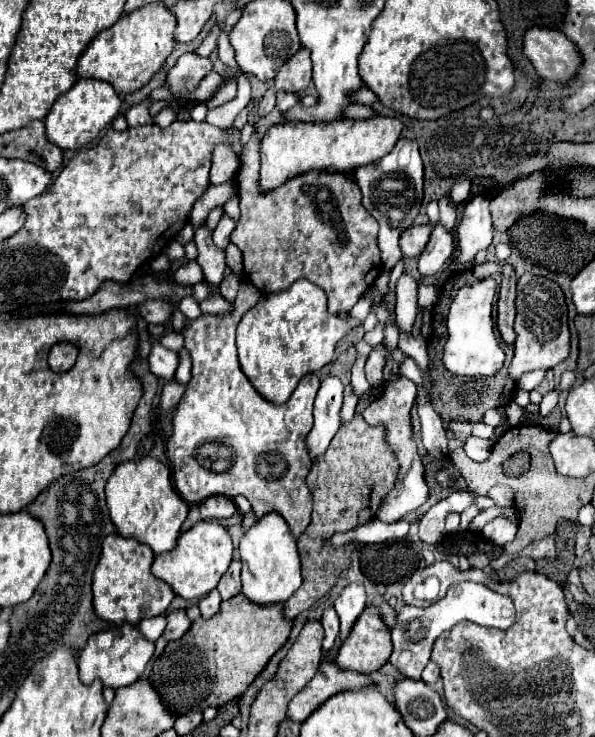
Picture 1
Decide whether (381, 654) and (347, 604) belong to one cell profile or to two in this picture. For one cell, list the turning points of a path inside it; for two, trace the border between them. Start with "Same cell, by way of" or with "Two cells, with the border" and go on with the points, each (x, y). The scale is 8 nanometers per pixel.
Two cells, with the border (335, 661), (339, 648), (342, 648), (343, 642), (347, 639), (347, 636), (350, 636), (351, 630), (355, 627), (355, 622), (362, 616), (366, 606)

